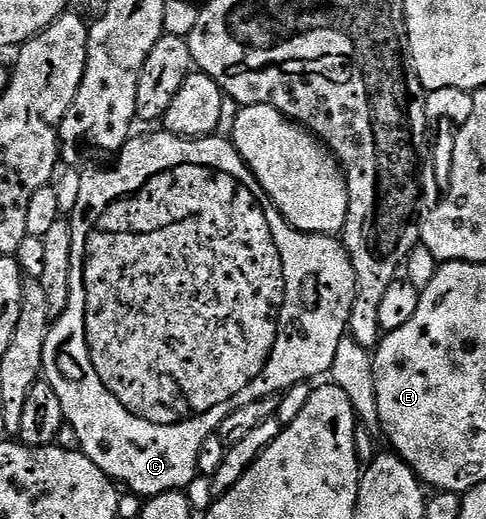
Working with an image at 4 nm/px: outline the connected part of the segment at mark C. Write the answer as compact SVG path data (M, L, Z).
M87 174L80 181L80 192L77 195L75 211L69 215L71 232L73 233L73 245L71 246L71 276L69 277L69 305L65 305L65 313L52 322L45 341L45 353L43 354L42 378L53 387L61 401L61 409L64 411L66 423L77 429L77 437L81 437L83 454L89 456L96 465L112 480L120 484L128 483L130 490L140 497L152 497L164 494L166 491L178 491L190 488L191 482L197 478L196 467L198 465L198 451L202 442L210 435L216 434L215 423L225 421L229 413L241 409L241 405L249 405L249 401L257 401L266 395L277 395L287 388L315 381L318 375L326 376L334 363L334 355L344 336L348 334L347 322L351 316L351 307L355 303L355 274L351 264L351 256L347 248L338 238L330 235L312 235L309 231L296 231L288 223L287 219L275 206L274 201L263 193L259 196L259 211L271 230L271 239L279 250L277 263L283 273L283 290L281 292L281 306L279 307L279 332L277 341L273 345L273 353L257 381L245 388L238 398L226 402L226 407L216 408L212 416L206 415L196 423L184 427L151 427L151 423L139 423L139 419L131 419L127 410L111 399L110 395L100 386L99 379L91 370L88 363L87 350L83 343L83 287L80 286L80 260L83 254L84 236L89 228L89 215L87 215L87 201L89 201L89 189L91 181Z

